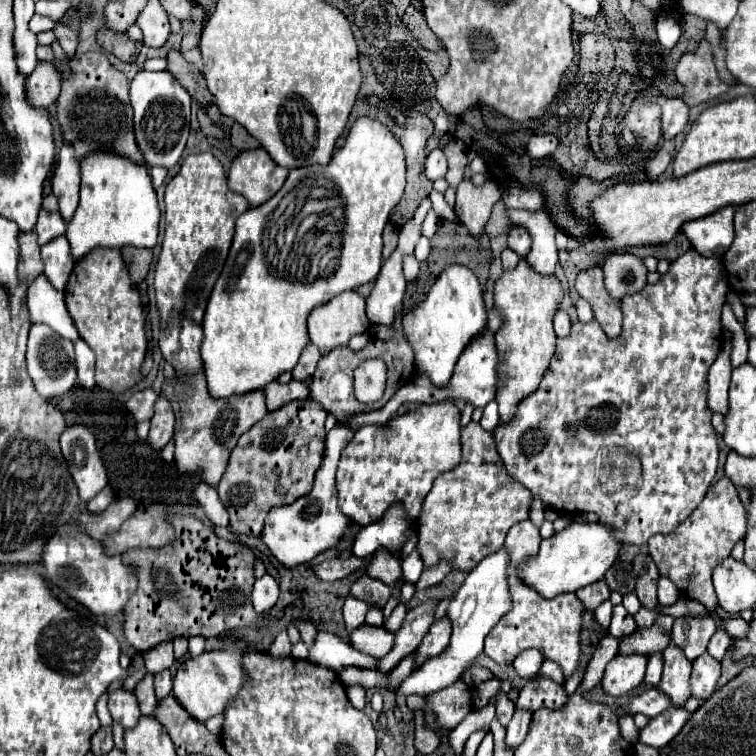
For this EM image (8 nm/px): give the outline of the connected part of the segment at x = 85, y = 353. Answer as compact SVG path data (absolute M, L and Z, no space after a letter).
M76 340L76 368L78 368L78 382L84 388L92 388L94 382L94 352L84 340Z

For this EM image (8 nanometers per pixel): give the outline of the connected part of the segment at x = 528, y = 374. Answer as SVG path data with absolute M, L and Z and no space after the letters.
M524 260L512 270L504 272L496 282L496 308L504 314L506 322L502 330L494 336L500 366L496 382L496 404L500 410L500 422L510 422L516 414L516 406L528 394L536 392L536 386L544 378L548 364L556 348L556 334L552 328L552 318L562 300L562 286L556 276L540 276L528 268Z

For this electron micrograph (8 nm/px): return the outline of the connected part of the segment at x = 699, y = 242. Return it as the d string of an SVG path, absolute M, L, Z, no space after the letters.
M726 206L710 216L690 220L682 232L698 254L722 258L734 238L734 208Z

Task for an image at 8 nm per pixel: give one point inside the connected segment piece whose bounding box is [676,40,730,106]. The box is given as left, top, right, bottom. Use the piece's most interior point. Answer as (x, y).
(697, 72)

